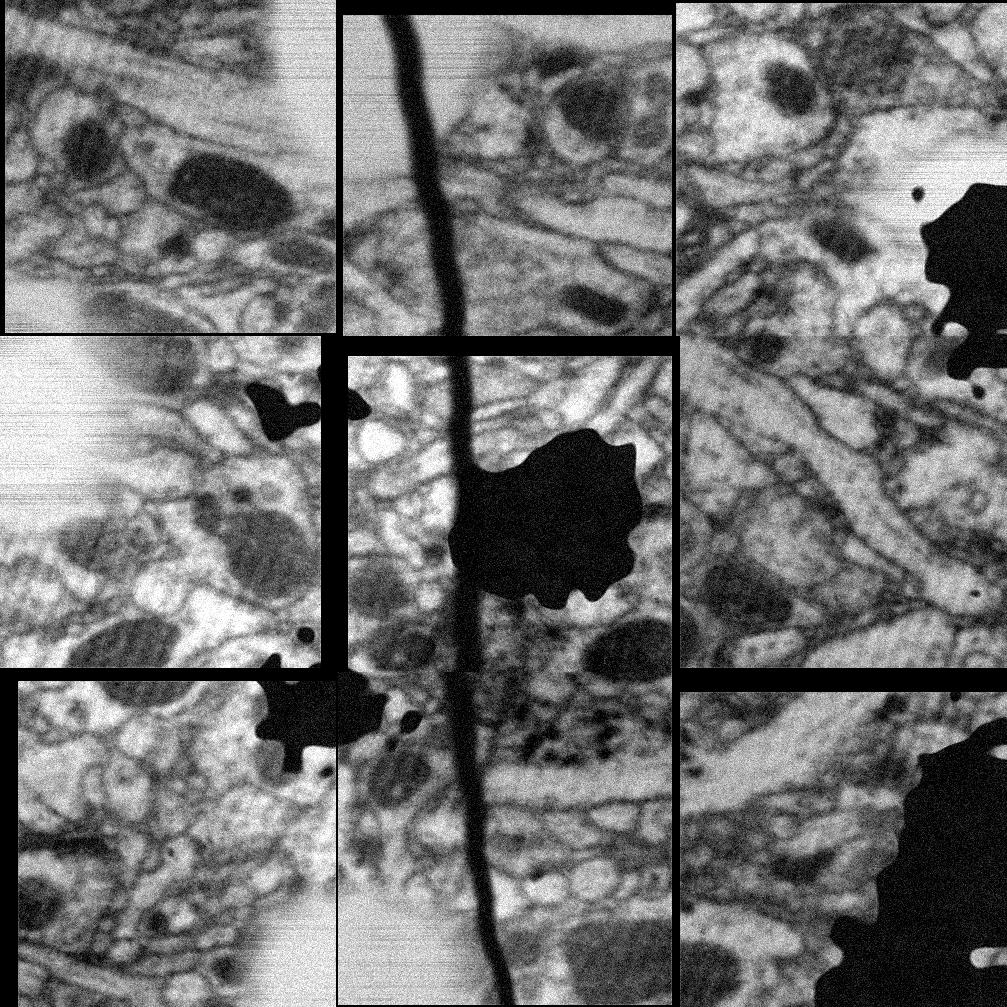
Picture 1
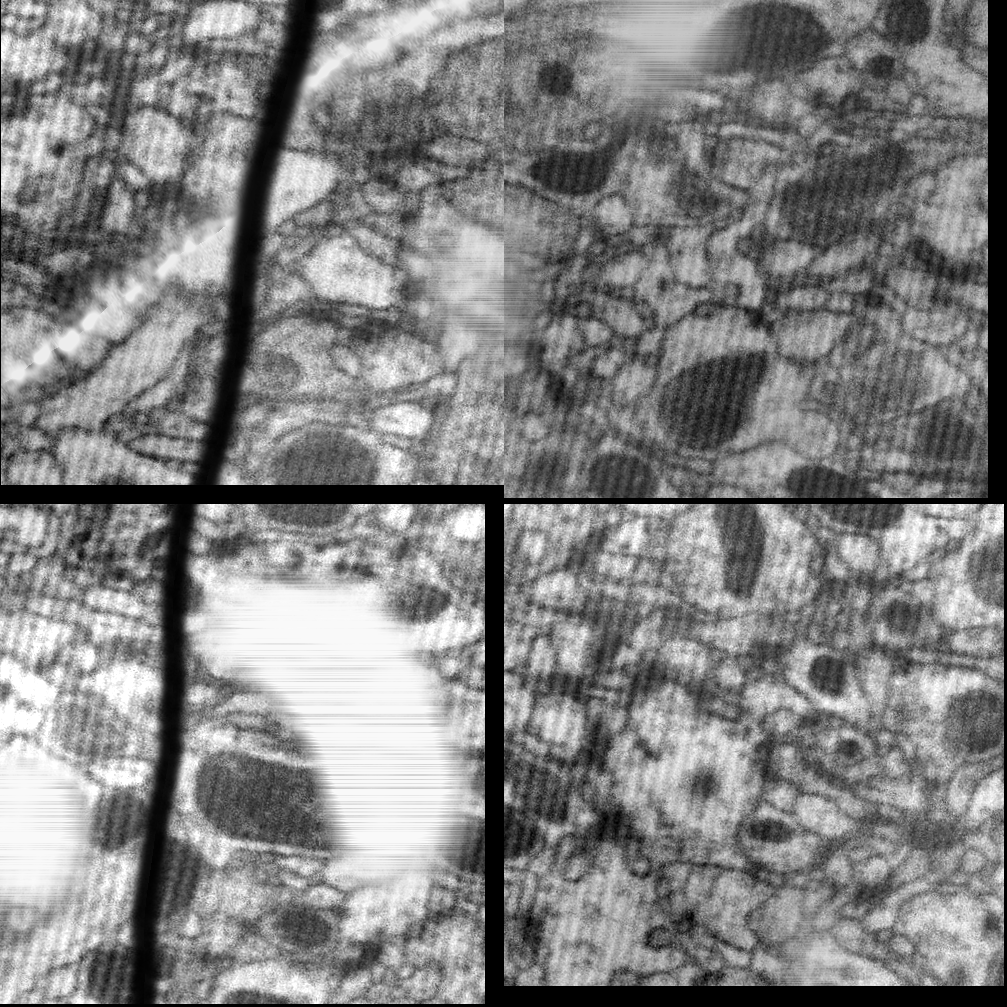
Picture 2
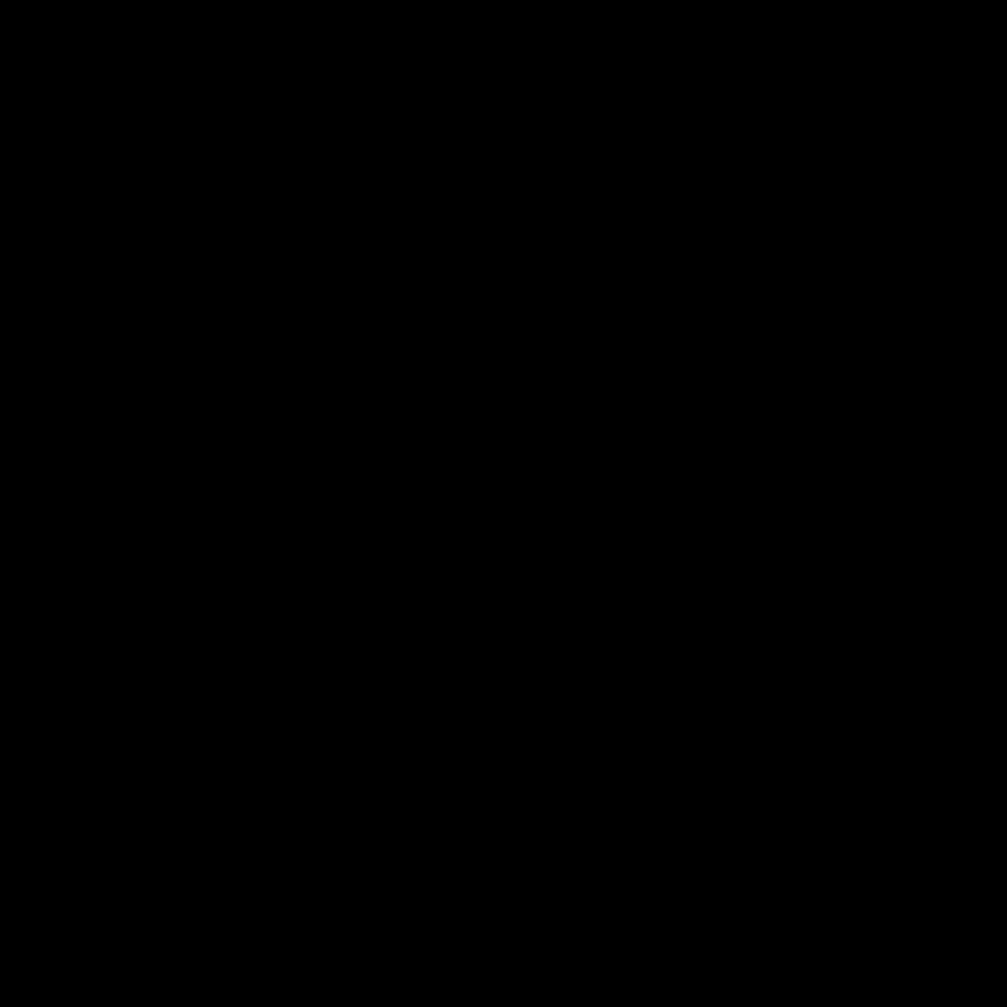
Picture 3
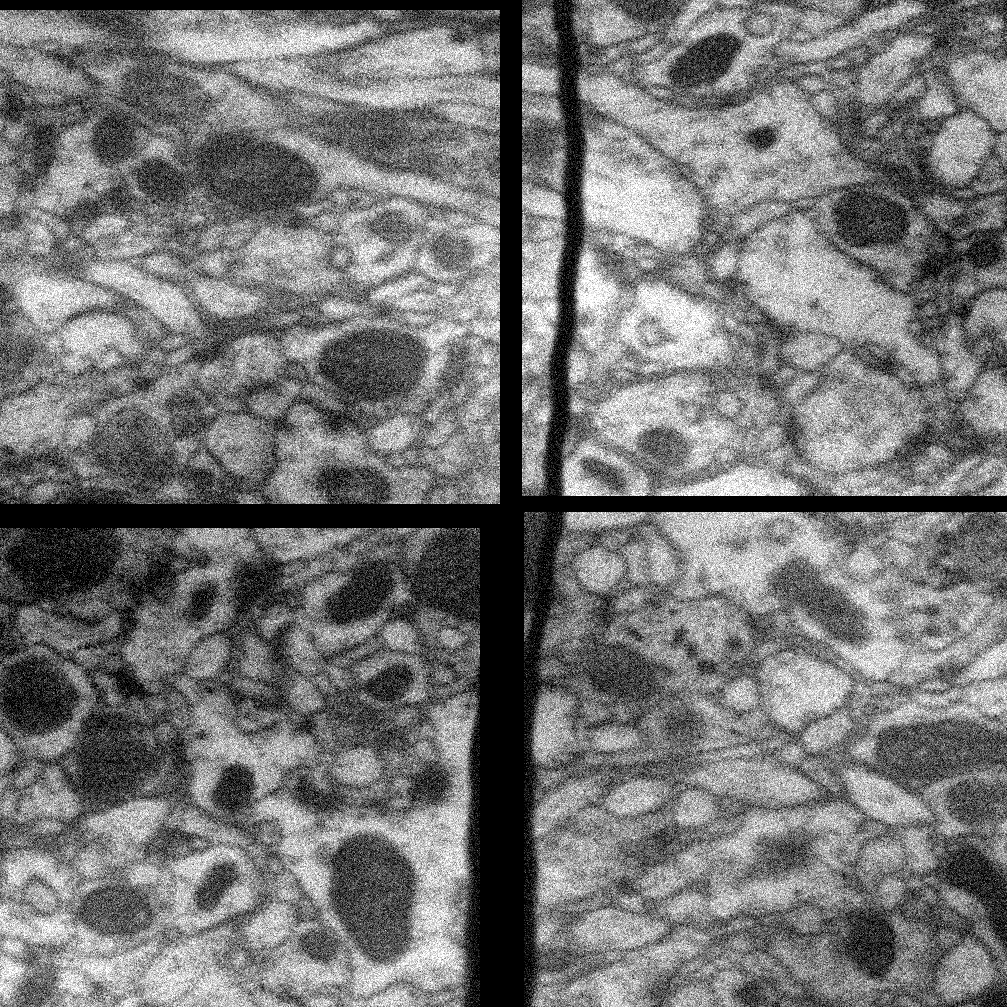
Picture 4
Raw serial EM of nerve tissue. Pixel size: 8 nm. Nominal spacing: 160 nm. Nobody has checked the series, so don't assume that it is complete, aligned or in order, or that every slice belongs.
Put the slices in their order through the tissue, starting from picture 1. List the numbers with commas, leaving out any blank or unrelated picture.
1, 2, 4

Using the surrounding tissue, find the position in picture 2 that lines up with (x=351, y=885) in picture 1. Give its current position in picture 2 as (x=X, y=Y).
(x=652, y=717)

